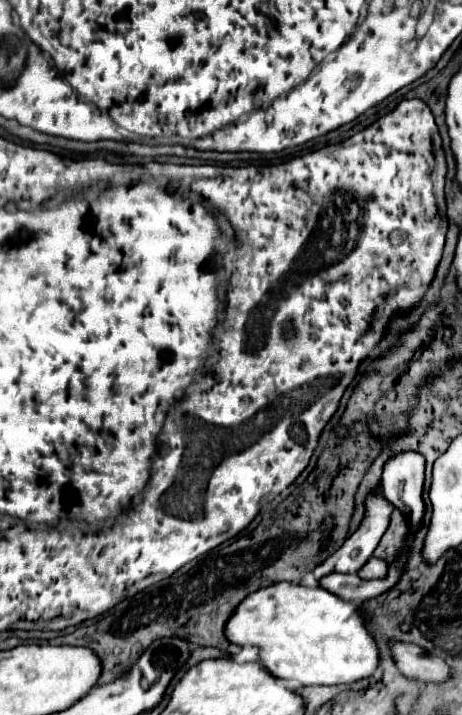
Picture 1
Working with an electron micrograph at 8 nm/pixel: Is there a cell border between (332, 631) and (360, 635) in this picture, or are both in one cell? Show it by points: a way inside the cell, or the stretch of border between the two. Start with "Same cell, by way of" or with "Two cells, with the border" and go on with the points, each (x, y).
Same cell, by way of (346, 628)

